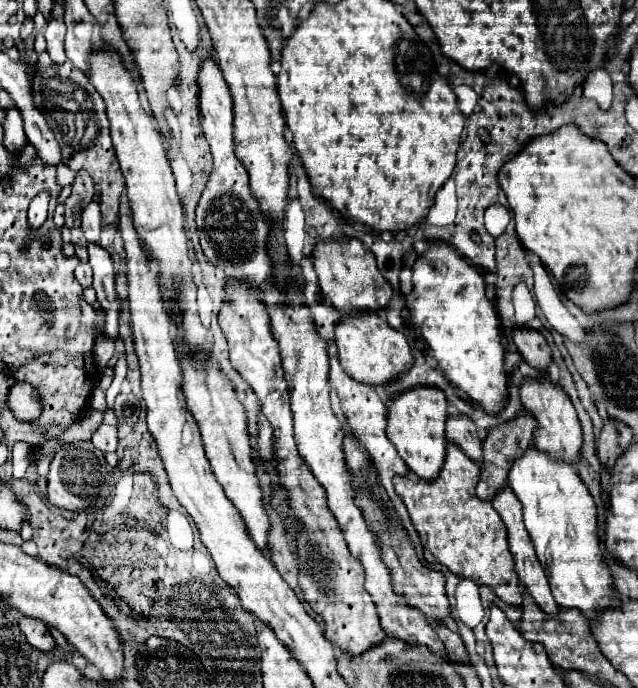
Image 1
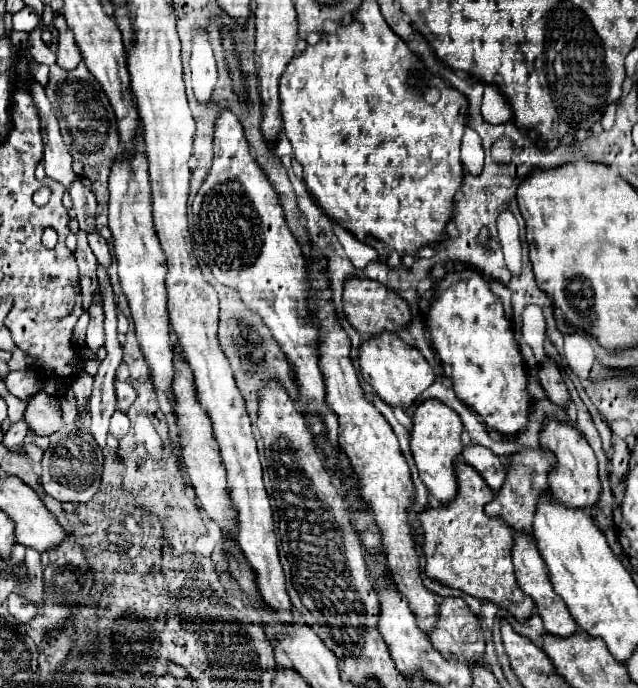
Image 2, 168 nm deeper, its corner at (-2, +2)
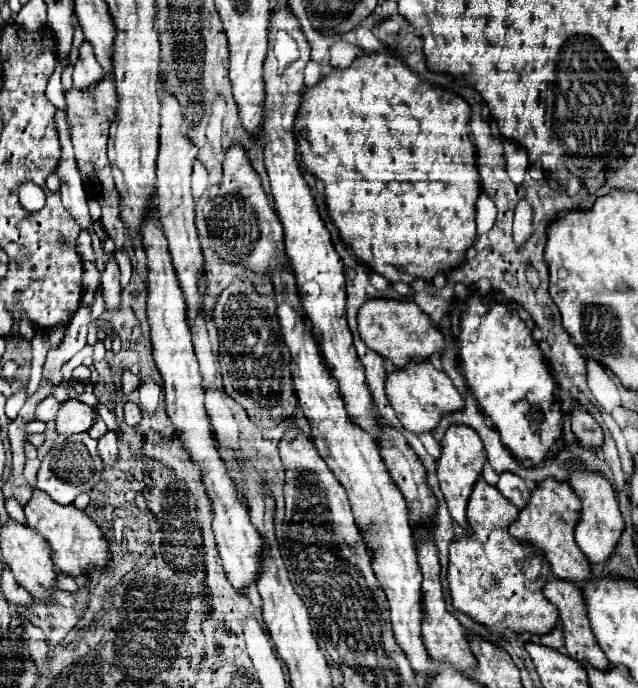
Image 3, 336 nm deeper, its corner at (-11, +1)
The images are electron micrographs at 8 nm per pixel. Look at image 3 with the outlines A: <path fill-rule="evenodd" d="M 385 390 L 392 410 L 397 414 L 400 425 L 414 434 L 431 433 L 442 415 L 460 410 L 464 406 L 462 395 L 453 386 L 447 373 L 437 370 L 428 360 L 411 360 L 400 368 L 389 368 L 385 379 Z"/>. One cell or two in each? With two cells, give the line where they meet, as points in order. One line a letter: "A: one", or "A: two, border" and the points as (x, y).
A: one

